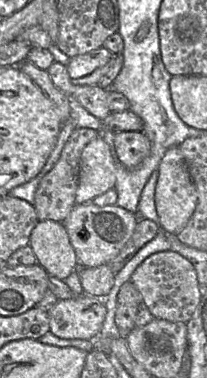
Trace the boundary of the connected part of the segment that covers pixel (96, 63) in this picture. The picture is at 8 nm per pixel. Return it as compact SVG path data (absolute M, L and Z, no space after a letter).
M100 47L70 58L66 66L70 82L74 85L97 85L112 66L115 55L117 54Z

